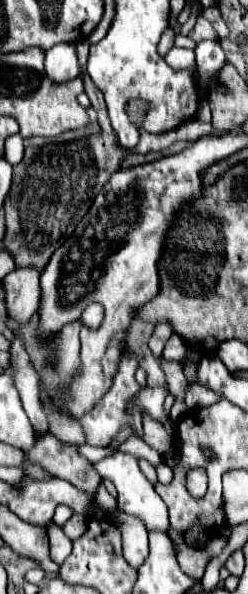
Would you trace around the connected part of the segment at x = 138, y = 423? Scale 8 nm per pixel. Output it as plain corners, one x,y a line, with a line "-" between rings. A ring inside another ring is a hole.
122,355
120,363
118,363
118,369
114,373
114,383
112,387
94,403
94,407
84,413
78,423
82,425
82,431
86,435
86,443
92,445
92,447
108,447
114,437
124,429
124,427
132,427
136,437
142,437
142,417
140,417
140,409
132,403
136,393
142,389
136,379
134,379
134,373
138,369
138,361
132,359
132,355

